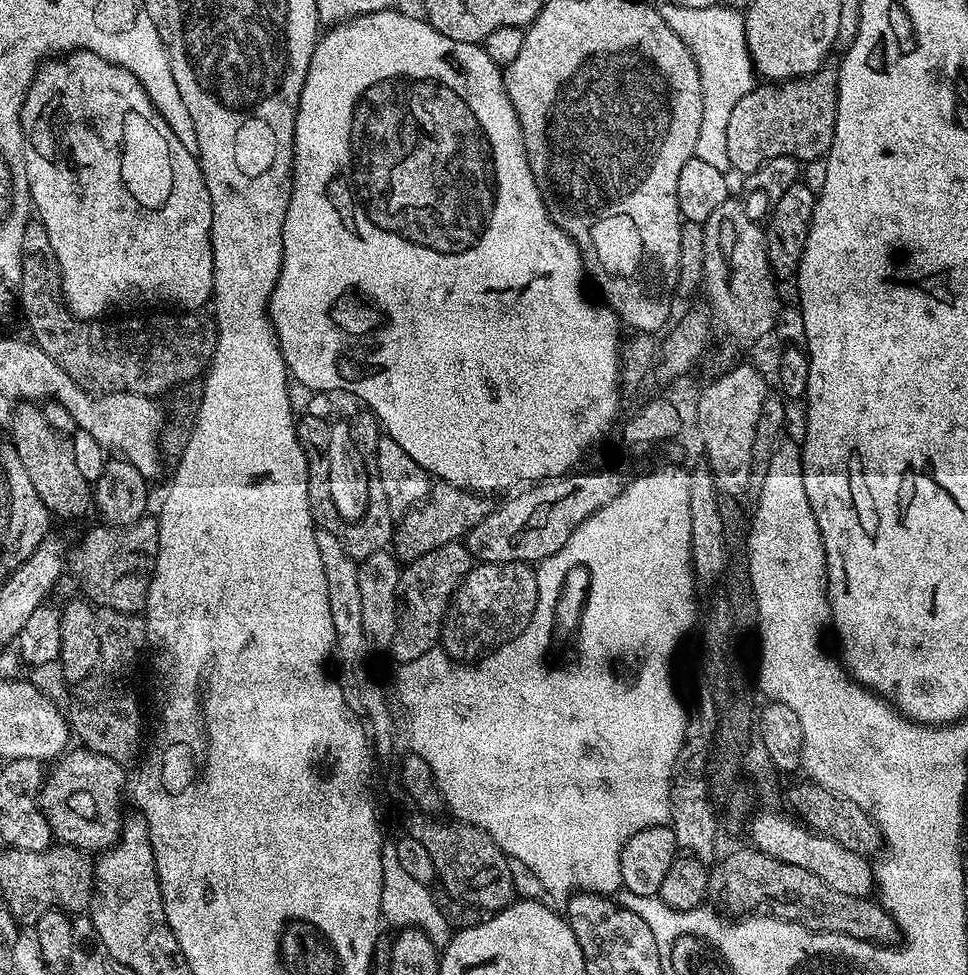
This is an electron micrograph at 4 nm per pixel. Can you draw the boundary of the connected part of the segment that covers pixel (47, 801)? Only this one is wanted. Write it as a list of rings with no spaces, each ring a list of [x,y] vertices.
[[[82,746],[77,749],[67,751],[52,766],[53,770],[51,767],[41,788],[40,808],[59,843],[70,844],[83,852],[101,852],[119,840],[123,828],[121,798],[126,790],[127,771],[112,758]]]

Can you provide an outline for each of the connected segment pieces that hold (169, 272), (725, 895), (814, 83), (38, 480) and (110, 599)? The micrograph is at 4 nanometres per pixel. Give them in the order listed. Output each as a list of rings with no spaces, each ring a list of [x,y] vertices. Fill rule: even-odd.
[[[75,51],[67,54],[57,55],[55,58],[49,59],[40,65],[36,70],[36,77],[32,79],[32,85],[29,86],[28,92],[24,95],[24,104],[20,108],[20,125],[24,131],[24,165],[26,166],[26,174],[28,175],[26,187],[32,195],[32,204],[36,207],[39,223],[43,224],[46,234],[50,238],[50,246],[54,246],[54,254],[58,258],[58,266],[60,267],[60,286],[64,290],[64,302],[68,309],[73,312],[79,320],[94,320],[105,315],[107,308],[112,308],[115,304],[124,306],[129,300],[178,300],[182,302],[182,306],[186,310],[200,310],[200,307],[207,305],[212,297],[212,283],[214,282],[214,258],[212,257],[212,203],[210,202],[210,194],[206,190],[206,182],[204,175],[200,169],[199,159],[191,152],[186,150],[186,146],[182,146],[182,142],[178,142],[178,134],[174,134],[174,130],[170,130],[170,126],[162,118],[162,114],[150,102],[150,98],[146,94],[144,87],[138,82],[138,78],[134,78],[134,74],[127,72],[122,66],[118,66],[114,62],[110,62],[106,58],[102,58],[93,52]]]
[[[751,846],[720,858],[711,865],[708,892],[711,899],[721,900],[732,911],[729,913],[756,914],[763,909],[760,908],[763,904],[768,904],[767,911],[771,915],[800,924],[812,932],[845,932],[855,940],[876,946],[897,943],[894,918],[875,899],[842,894],[842,890],[826,886],[818,874],[810,874],[810,870],[802,870],[802,866],[790,866],[790,862],[778,862],[778,858],[770,858],[770,854],[757,852]]]
[[[821,66],[809,76],[800,76],[796,80],[764,82],[755,86],[731,111],[730,122],[726,129],[726,152],[733,169],[743,174],[757,172],[763,164],[774,158],[792,156],[801,162],[819,161],[827,157],[836,125],[836,103],[838,102],[838,86],[836,85],[837,69]]]
[[[19,401],[10,418],[10,443],[18,450],[19,461],[29,473],[38,498],[45,503],[48,512],[56,518],[76,518],[92,504],[90,482],[75,465],[71,441],[56,432],[48,422],[43,409],[33,401]]]
[[[145,514],[138,522],[125,528],[99,527],[90,529],[85,534],[84,541],[77,548],[75,545],[70,556],[71,571],[72,568],[76,571],[76,576],[84,587],[83,595],[93,605],[102,608],[143,613],[152,571],[158,558],[157,517]]]

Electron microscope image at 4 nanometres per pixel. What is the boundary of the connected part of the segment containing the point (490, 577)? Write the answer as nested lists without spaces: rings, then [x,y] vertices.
[[[522,561],[502,562],[501,564],[477,563],[466,575],[444,615],[440,627],[439,643],[453,660],[472,662],[489,653],[493,648],[509,643],[527,629],[531,616],[534,614],[535,602],[532,600],[532,584],[536,580],[536,568],[531,563]]]

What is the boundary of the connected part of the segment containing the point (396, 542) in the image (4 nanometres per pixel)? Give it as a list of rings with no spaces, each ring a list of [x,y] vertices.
[[[437,483],[423,503],[399,517],[391,542],[396,559],[400,562],[411,562],[422,558],[422,554],[430,554],[430,550],[438,550],[438,546],[454,544],[466,537],[469,529],[478,526],[490,511],[490,504],[484,500],[487,499],[483,495],[469,492],[466,488]]]

